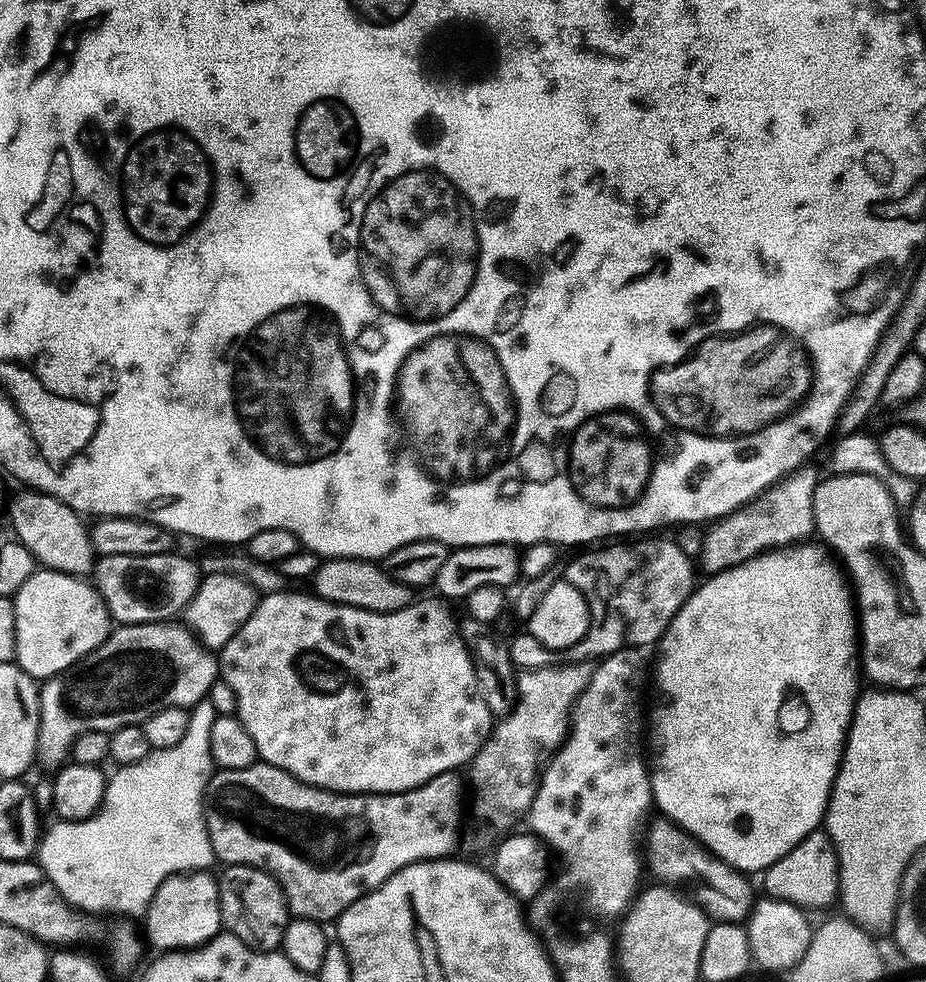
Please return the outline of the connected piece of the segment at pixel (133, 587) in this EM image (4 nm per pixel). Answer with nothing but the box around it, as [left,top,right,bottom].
[94,552,202,625]

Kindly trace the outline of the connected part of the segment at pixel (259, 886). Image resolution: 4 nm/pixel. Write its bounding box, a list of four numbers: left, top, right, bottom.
[218,864,290,952]

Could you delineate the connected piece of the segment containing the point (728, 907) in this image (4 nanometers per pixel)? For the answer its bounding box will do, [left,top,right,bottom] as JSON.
[650,818,754,922]

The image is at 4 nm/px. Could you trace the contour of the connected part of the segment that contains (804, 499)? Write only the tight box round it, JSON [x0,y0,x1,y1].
[699,466,818,574]

